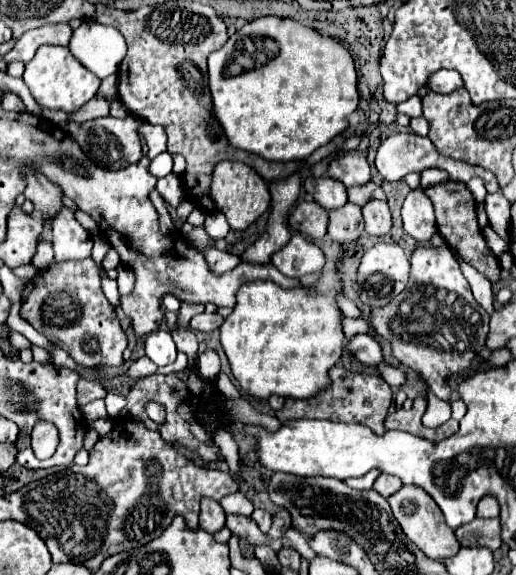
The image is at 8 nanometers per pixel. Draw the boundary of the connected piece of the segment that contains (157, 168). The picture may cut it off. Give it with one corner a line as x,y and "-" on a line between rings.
167,151
159,153
159,155
151,161
151,173
153,173
155,177
165,177
165,175
171,173
171,169
173,169
173,157
171,157

